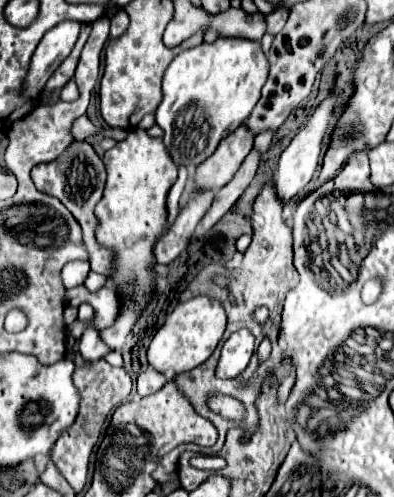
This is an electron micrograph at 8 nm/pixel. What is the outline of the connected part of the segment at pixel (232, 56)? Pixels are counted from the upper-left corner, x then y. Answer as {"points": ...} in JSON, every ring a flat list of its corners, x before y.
{"points":[[217,38,211,44,199,44,191,50,183,50,177,56,165,76,163,76,163,100,155,110,157,126,163,130,163,142,169,156,177,166,199,166,207,160,219,146,219,142,233,130,245,124,257,100,261,98,261,88,267,80,269,64,259,42,241,38]]}

